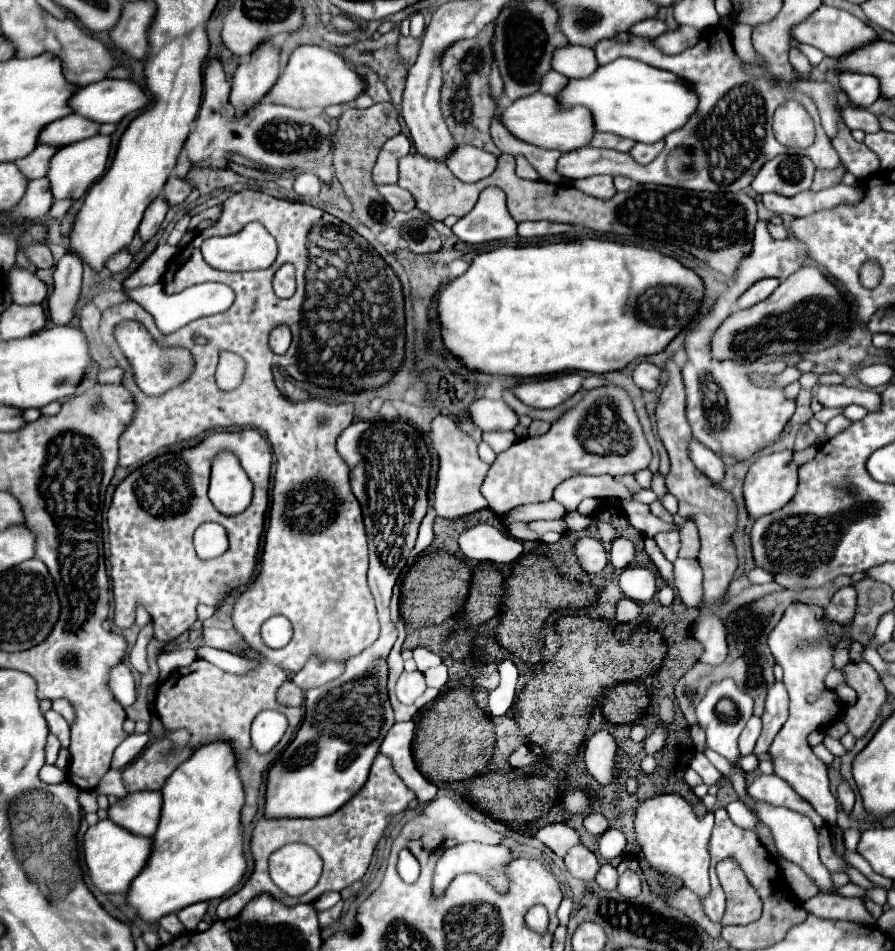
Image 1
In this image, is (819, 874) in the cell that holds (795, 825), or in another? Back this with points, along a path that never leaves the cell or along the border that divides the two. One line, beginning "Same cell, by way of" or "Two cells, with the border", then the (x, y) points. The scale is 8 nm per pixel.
Same cell, by way of (808, 850)

